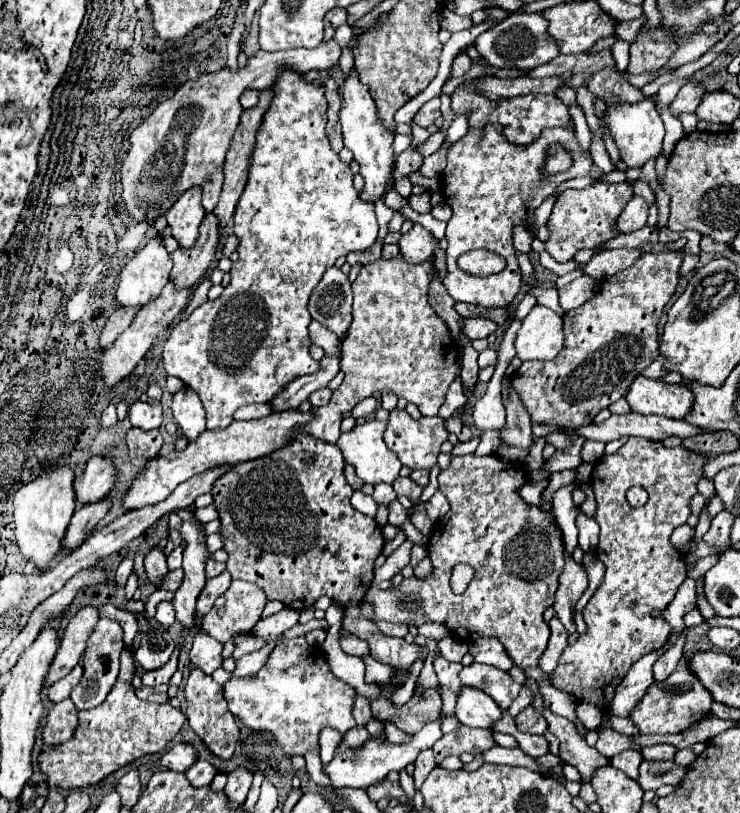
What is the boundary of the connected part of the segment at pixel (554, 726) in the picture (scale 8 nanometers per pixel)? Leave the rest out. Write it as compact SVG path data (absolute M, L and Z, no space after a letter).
M527 678L525 686L531 688L533 694L535 694L533 708L547 718L549 730L559 738L559 756L561 756L561 760L565 764L575 766L581 774L581 780L591 784L591 778L593 778L595 770L599 770L601 766L607 766L609 760L603 754L599 754L595 748L591 748L585 742L585 738L581 738L581 734L577 732L577 728L571 720L561 718L557 714L551 714L549 710L543 708L543 702L541 702L541 696L539 696L539 690L537 690L537 684L535 684L533 678Z

